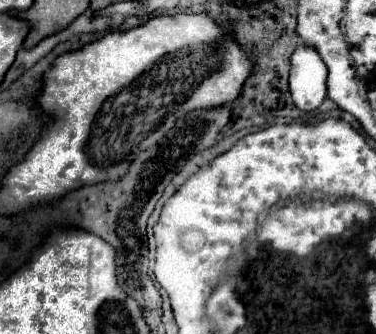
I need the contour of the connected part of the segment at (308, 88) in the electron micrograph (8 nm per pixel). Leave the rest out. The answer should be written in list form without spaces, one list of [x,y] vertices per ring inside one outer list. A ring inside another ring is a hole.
[[[299,45],[291,55],[289,89],[293,101],[303,111],[317,109],[327,97],[327,67],[319,53],[309,45]]]

